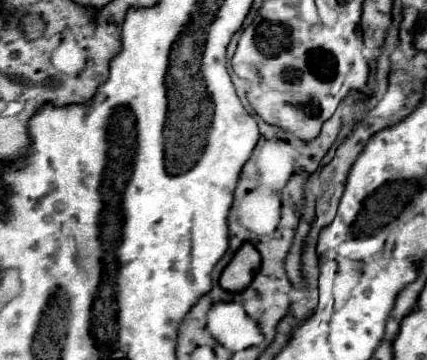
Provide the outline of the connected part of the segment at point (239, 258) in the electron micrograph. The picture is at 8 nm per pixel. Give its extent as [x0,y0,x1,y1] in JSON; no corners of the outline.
[220,242,260,294]

